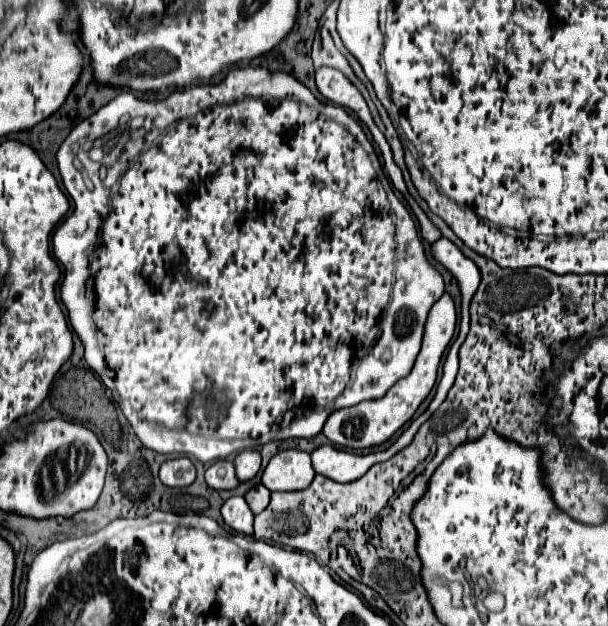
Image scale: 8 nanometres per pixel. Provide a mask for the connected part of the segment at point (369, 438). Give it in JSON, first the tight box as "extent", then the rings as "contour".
{"extent":[323,292,457,450],"contour":[[[445,292],[439,298],[439,302],[433,304],[433,308],[429,312],[429,318],[427,318],[427,324],[425,324],[423,346],[421,346],[421,352],[417,356],[417,362],[415,362],[411,374],[401,378],[399,382],[395,382],[389,388],[389,392],[385,394],[385,398],[381,398],[381,400],[361,402],[353,408],[335,410],[331,414],[331,418],[325,422],[323,434],[333,444],[349,448],[349,450],[363,450],[363,448],[371,448],[371,446],[379,446],[379,444],[387,442],[405,422],[409,422],[413,418],[413,414],[417,412],[421,402],[429,396],[431,388],[435,386],[437,368],[439,368],[439,362],[441,362],[441,356],[443,356],[447,344],[451,342],[451,338],[455,334],[455,324],[457,324],[455,304],[453,304],[453,298]]]}

